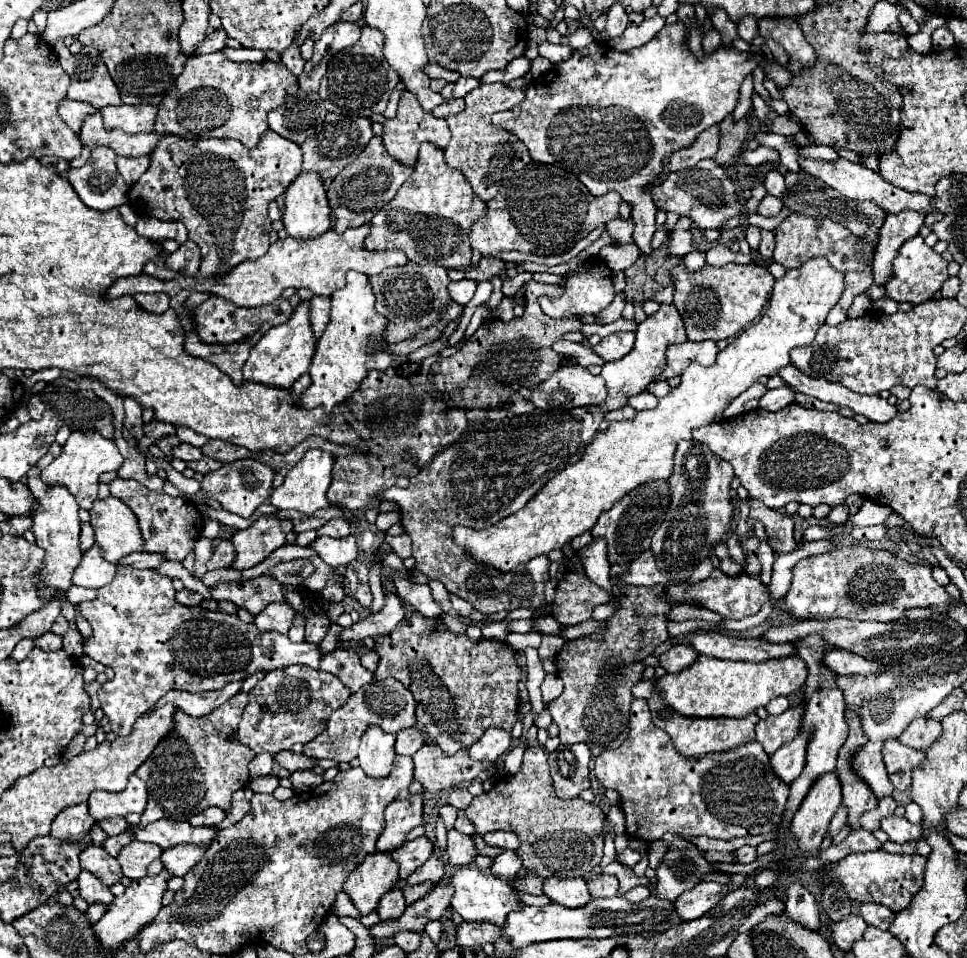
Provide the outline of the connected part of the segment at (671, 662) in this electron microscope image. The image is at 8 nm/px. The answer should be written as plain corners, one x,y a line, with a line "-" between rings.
679,643
679,645
673,645
669,651
665,651
659,657
659,661
661,661
661,667
667,673
679,673
685,667
689,667
697,657
699,657
699,653
695,653
695,649
691,649
689,645

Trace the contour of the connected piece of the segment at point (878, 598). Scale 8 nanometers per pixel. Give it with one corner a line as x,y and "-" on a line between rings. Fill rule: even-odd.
851,545
801,559
793,569
791,589
777,601
777,607
805,619
843,617
859,621
895,621
913,607
943,607
947,601
947,591
931,577
931,567
907,563
893,551

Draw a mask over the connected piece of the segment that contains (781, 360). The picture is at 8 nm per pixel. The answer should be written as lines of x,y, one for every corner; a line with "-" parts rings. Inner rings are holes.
823,257
809,259
801,267
787,271
785,277
775,281
765,313
719,353
715,365
687,367
681,375
681,385
659,399
655,409
639,411
633,421
617,421
607,431
597,433
585,447
581,461
557,473
521,511
483,531
455,527
455,543
465,547
477,561
489,563
499,571
511,571
537,555
563,549
567,541
593,529
599,513
611,509
615,501
643,481
669,479
675,445
681,439
691,439
695,427
713,423
715,413
723,411
729,399
749,389
759,377
777,375
775,369
791,363
789,351
793,347
811,345
817,329
843,295
843,279
845,275

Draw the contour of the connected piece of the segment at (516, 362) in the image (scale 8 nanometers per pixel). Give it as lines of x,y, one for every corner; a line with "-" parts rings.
537,281
525,283
525,315
521,319
513,319
509,323
491,319
485,321
475,335
453,355
447,359
439,359
431,365
431,375
437,391
449,395
449,399
459,409
497,409
499,403
509,403
509,397
517,393
521,387
535,389
535,385
543,383
555,369
559,369
559,353
551,349
551,345
563,339
567,331
579,331
583,323
577,317
571,319
551,319
541,309
537,299
541,295
557,297
563,293
557,285
545,285

